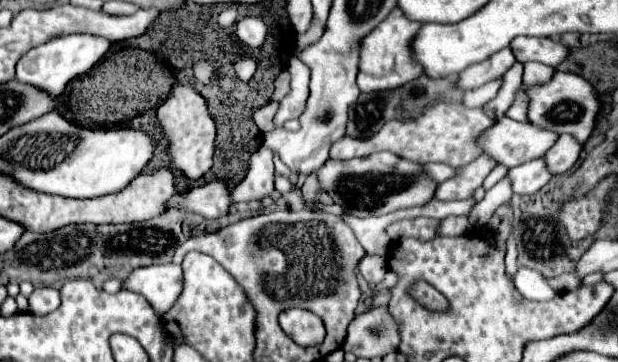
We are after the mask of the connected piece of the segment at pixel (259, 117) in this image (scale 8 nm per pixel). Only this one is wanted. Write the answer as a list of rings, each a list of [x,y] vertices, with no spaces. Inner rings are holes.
[[[271,101],[269,105],[265,105],[265,107],[261,107],[261,109],[257,109],[257,111],[253,113],[253,121],[257,123],[257,127],[259,127],[263,133],[275,129],[275,125],[273,125],[273,117],[275,117],[277,109],[279,109],[279,103]]]

